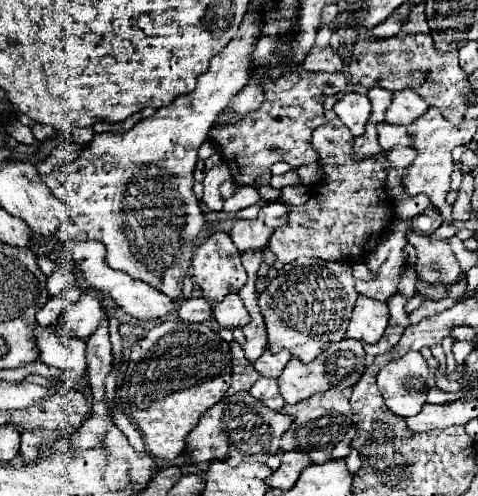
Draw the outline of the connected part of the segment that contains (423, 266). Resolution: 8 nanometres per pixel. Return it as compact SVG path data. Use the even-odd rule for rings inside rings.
M410 229L408 243L416 249L416 271L420 279L430 283L440 281L446 285L456 283L460 275L460 265L448 245L448 239L430 239L428 235L418 235Z

